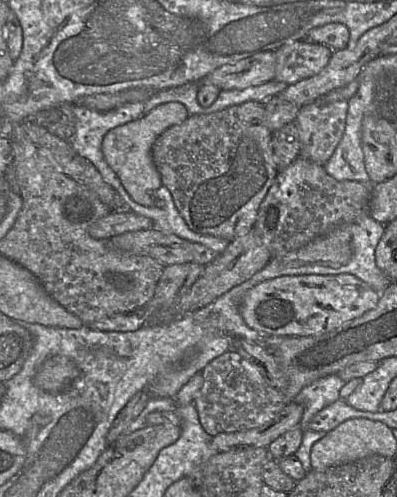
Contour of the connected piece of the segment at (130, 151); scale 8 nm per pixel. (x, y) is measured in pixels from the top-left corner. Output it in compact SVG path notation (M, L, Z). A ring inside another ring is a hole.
M168 102L155 107L135 121L111 129L104 136L101 146L104 158L136 203L145 207L156 205L154 195L162 186L162 179L152 158L152 146L165 130L181 124L188 116L187 109L182 103Z

